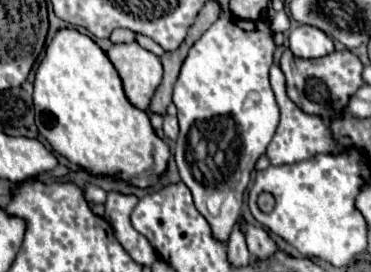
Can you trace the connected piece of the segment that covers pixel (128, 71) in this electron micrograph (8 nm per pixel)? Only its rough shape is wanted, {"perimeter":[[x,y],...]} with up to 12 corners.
{"perimeter":[[136,41],[112,45],[108,59],[124,93],[148,111],[162,81],[160,59]]}

